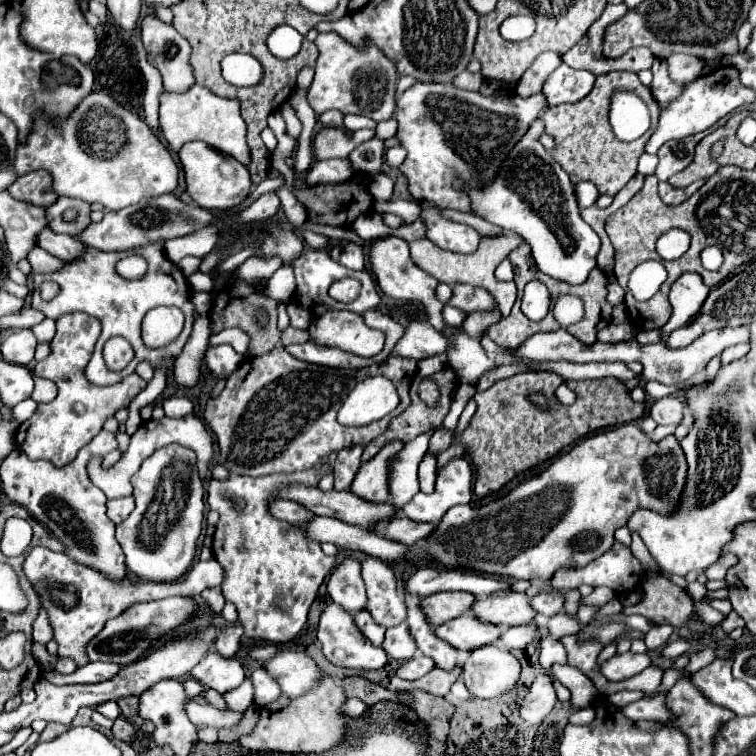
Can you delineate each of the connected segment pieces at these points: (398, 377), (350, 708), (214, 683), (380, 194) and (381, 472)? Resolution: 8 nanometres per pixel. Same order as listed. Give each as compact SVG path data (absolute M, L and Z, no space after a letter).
M392 354L386 362L374 364L374 366L368 368L370 374L374 374L374 376L376 374L382 374L382 376L386 376L386 378L390 378L394 382L394 386L396 386L396 390L400 394L400 404L394 410L396 416L400 412L404 412L406 406L410 404L408 390L410 390L410 380L416 374L416 370L418 368L416 368L416 360L414 358L402 358L402 356L396 356L396 354Z
M350 698L350 700L346 702L346 706L344 706L344 708L346 708L346 712L348 712L350 716L354 716L354 718L356 718L356 716L360 716L368 706L366 706L360 698Z
M208 652L190 674L198 678L206 688L212 688L220 694L238 688L246 678L238 660L222 658L218 652Z
M378 174L372 182L372 194L376 200L390 200L390 193L393 191L393 180L388 179L386 174Z
M390 440L372 460L362 462L350 490L370 502L388 500L388 468L390 460L404 448L402 440Z

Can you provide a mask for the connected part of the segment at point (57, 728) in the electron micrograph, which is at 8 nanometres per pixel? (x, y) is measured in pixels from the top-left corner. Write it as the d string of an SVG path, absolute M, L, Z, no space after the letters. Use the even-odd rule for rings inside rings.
M50 722L46 728L44 728L44 732L40 734L40 738L42 738L42 742L48 742L48 740L54 740L58 734L62 734L66 730L66 726L64 724L58 724L58 722Z

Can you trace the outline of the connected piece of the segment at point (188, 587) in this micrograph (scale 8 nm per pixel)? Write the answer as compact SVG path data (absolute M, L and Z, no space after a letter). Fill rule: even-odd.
M34 546L24 562L24 574L38 590L42 606L48 610L50 624L54 628L54 640L58 642L58 656L70 658L78 668L90 662L86 646L88 642L104 628L110 618L122 614L128 606L146 600L160 600L168 596L198 596L204 588L220 586L224 578L224 570L218 560L194 562L192 568L178 582L142 582L138 578L126 576L122 582L114 582L106 578L106 574L98 574L98 570L90 566L82 566L80 562L72 562L70 556L52 552L44 546Z

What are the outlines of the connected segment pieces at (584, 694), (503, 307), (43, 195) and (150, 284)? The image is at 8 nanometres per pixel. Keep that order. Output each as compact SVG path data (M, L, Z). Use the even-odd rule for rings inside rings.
M568 664L552 666L550 674L572 692L572 704L576 708L588 708L588 706L592 706L594 698L598 696L598 690L592 684L592 680L586 678L578 668L568 666Z
M502 236L502 238L482 238L480 246L476 252L472 252L470 256L462 256L462 254L452 254L452 252L444 252L438 246L434 248L434 244L430 240L414 240L410 242L410 256L414 260L416 266L420 266L424 272L428 272L430 276L434 276L438 282L446 282L446 284L478 284L488 288L494 298L498 300L498 308L501 311L502 318L509 316L514 302L517 298L517 288L514 282L500 282L494 276L496 266L500 264L500 260L504 260L516 246L522 244L520 236Z
M36 170L20 176L10 188L10 194L14 198L36 204L36 206L50 206L58 194L54 194L54 188L50 186L50 172L46 170Z
M148 244L144 248L138 248L138 250L128 250L128 252L102 252L102 250L96 250L96 248L88 248L86 254L78 260L78 262L72 262L72 264L66 264L62 270L58 272L52 272L52 274L34 274L34 294L32 294L32 306L42 310L48 318L56 320L60 318L62 314L68 314L68 312L86 312L90 316L96 316L100 322L102 322L102 334L96 342L96 350L90 358L90 362L86 364L86 378L96 384L96 386L112 386L112 384L118 384L120 380L124 380L128 374L134 374L136 366L140 362L150 362L150 366L156 370L156 368L172 368L178 354L182 352L186 340L190 338L190 332L192 332L192 324L194 324L194 304L190 302L190 284L188 280L184 278L182 270L170 262L166 256L164 256L164 250L160 244ZM132 254L140 254L146 262L148 262L148 270L142 278L138 280L126 280L122 278L118 272L116 272L116 262L126 258L126 256L132 256ZM46 280L52 280L60 286L60 292L52 298L52 300L44 300L40 298L40 286L42 282ZM160 304L176 304L184 316L186 316L186 324L184 324L184 330L182 334L168 346L164 348L146 348L142 338L140 338L140 324L142 324L142 318L144 314L150 310L150 308L156 308ZM112 336L122 336L122 338L128 338L128 342L132 344L136 356L134 360L128 364L128 368L124 368L122 372L110 372L104 364L104 358L102 358L102 346L108 338Z

